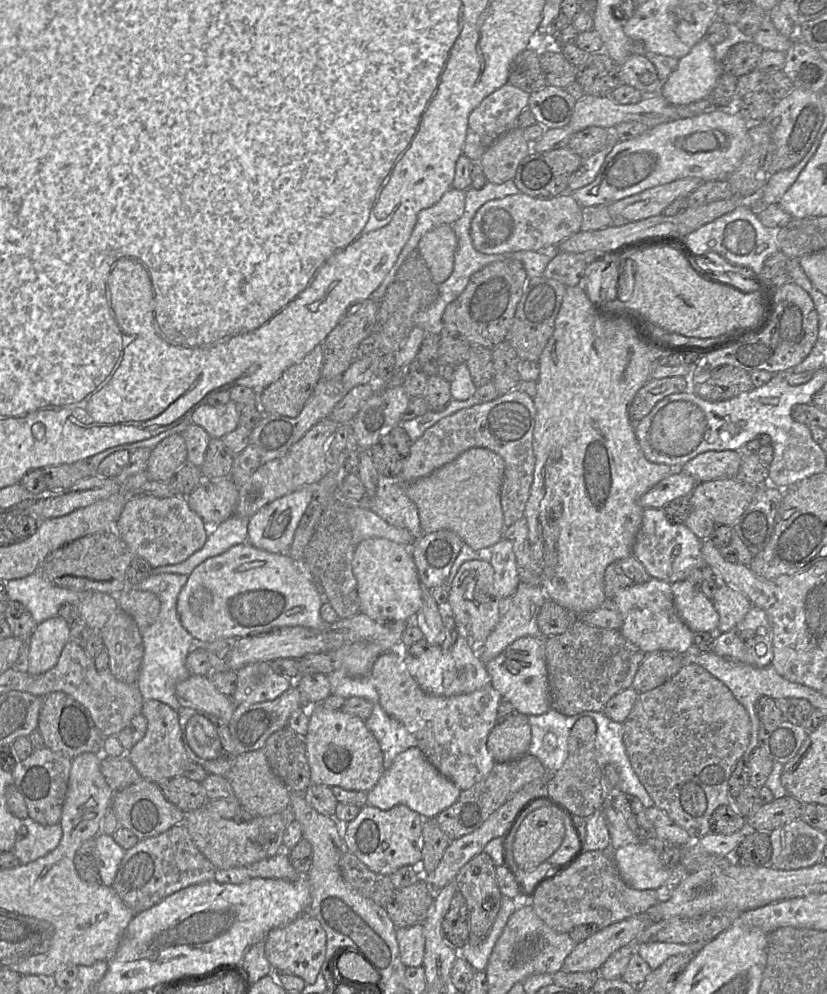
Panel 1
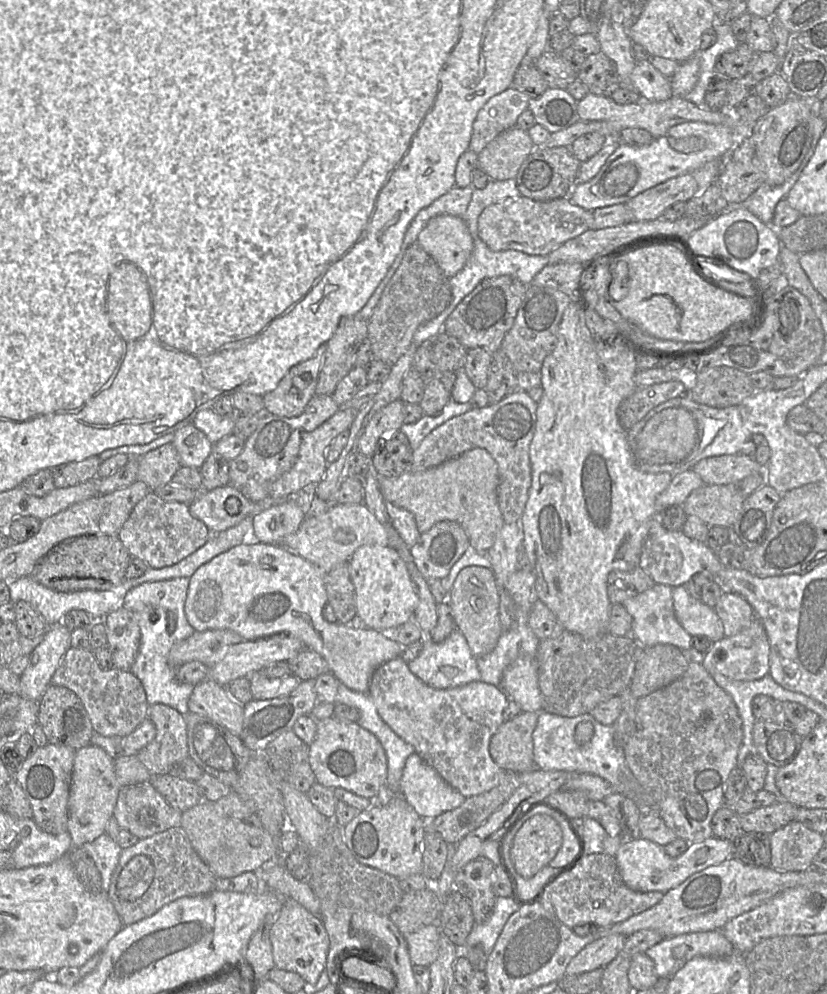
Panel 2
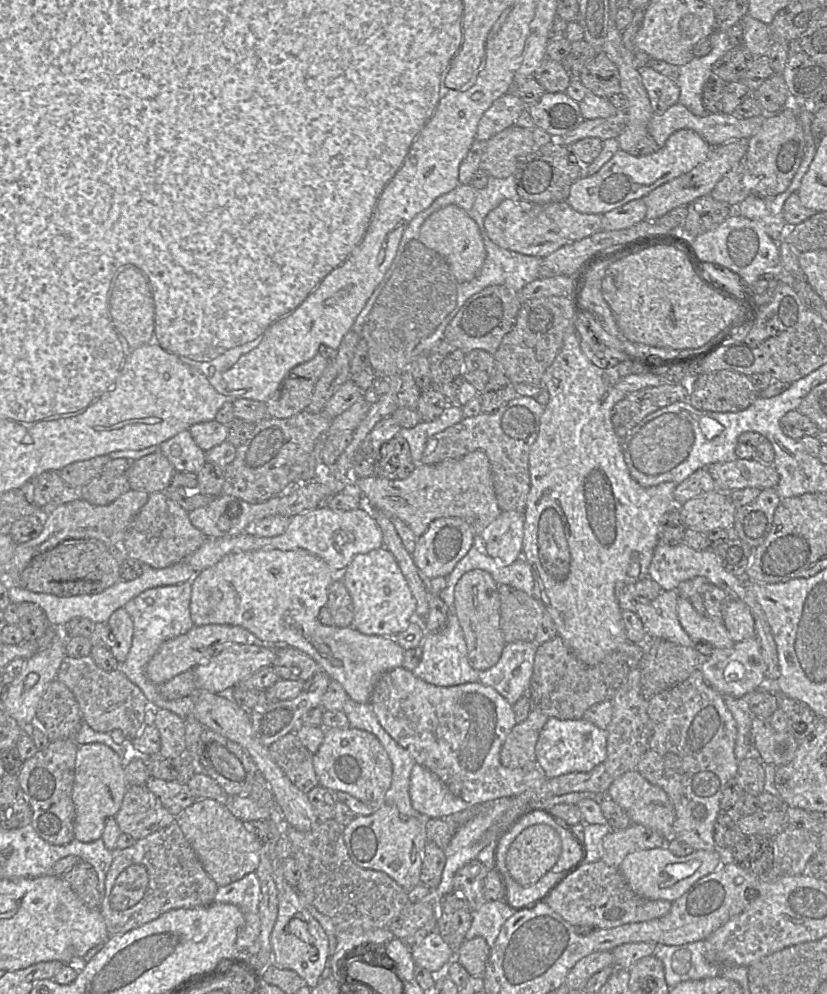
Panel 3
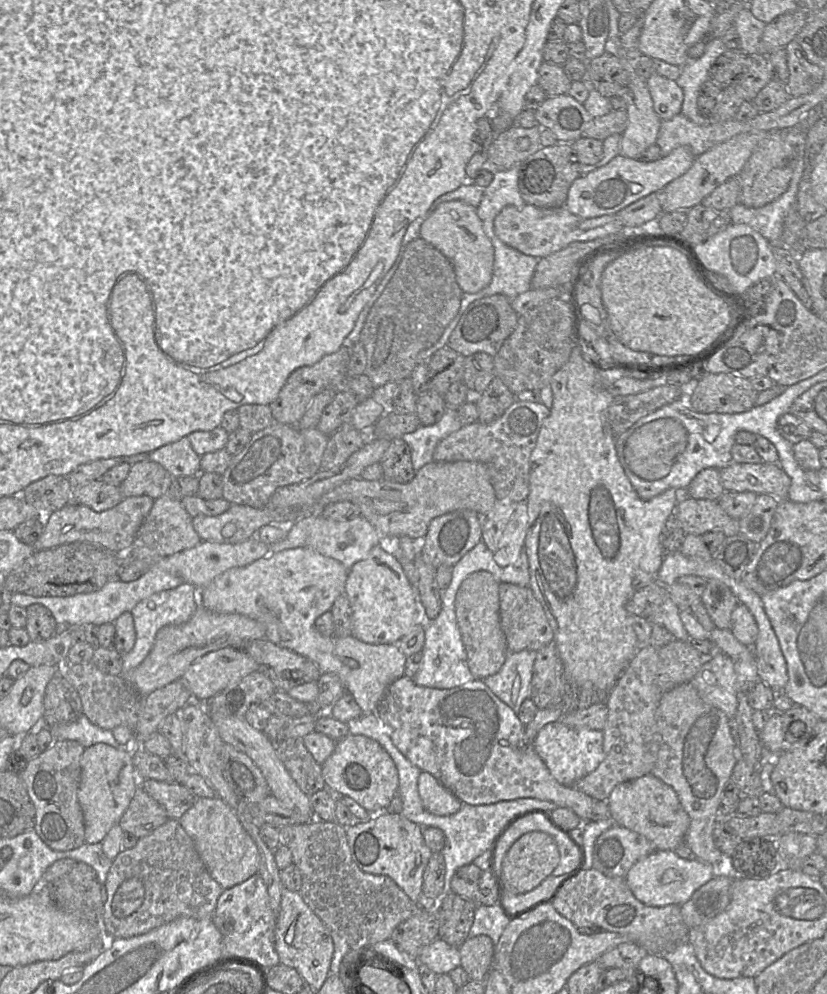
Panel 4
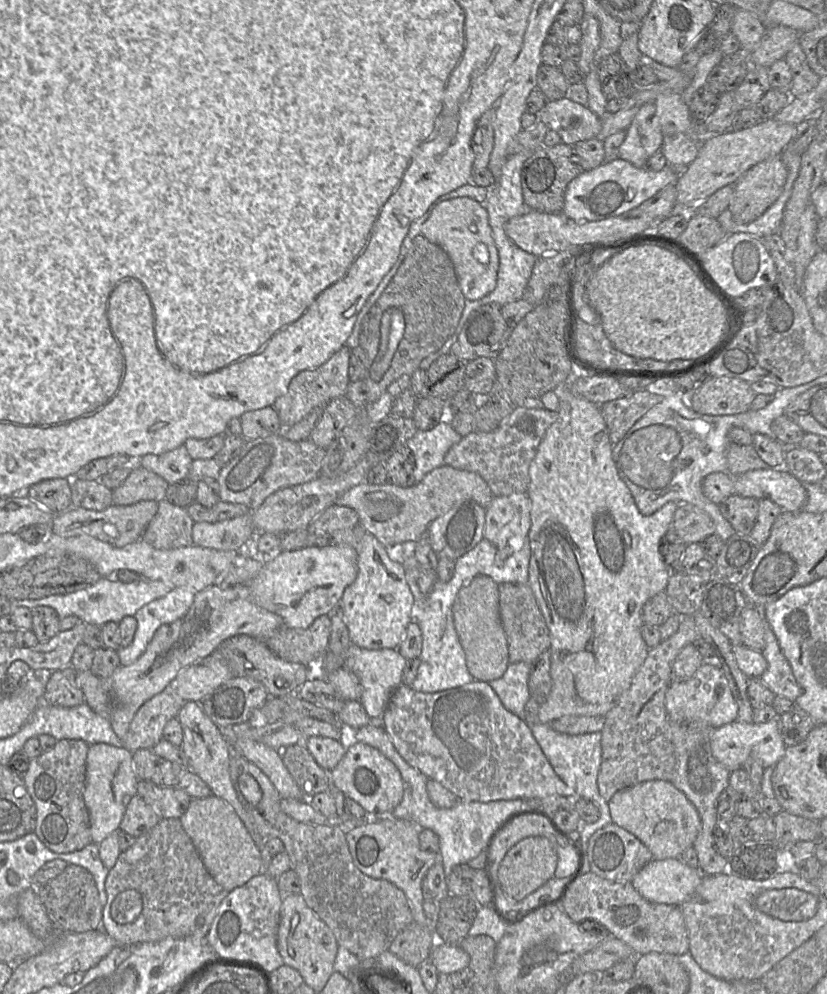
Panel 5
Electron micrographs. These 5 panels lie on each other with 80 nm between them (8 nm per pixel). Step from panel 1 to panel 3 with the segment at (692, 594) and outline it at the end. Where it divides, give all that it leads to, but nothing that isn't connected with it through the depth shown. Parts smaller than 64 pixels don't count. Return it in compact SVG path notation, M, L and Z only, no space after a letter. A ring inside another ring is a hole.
M679 597L677 604L679 622L692 639L705 640L714 648L731 648L734 645L722 618L699 614L687 598Z

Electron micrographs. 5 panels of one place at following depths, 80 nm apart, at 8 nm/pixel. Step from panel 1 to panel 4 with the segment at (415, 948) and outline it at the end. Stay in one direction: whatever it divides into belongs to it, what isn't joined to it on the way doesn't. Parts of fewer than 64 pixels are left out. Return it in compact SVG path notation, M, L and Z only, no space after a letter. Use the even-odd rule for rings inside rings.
M436 938L422 950L417 961L419 964L426 965L437 975L449 974L450 971L461 966L458 949Z

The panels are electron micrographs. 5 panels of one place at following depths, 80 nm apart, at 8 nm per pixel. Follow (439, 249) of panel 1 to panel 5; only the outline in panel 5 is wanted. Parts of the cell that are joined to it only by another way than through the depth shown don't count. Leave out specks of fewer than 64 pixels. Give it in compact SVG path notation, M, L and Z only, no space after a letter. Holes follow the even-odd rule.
M452 198L435 203L428 212L420 233L449 256L466 299L478 300L495 289L499 255L483 204L471 198Z

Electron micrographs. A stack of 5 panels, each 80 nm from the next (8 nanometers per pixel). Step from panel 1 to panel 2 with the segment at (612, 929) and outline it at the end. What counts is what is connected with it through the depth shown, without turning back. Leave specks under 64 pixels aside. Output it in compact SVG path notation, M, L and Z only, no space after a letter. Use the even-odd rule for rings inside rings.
M615 933L592 941L572 958L567 965L566 975L579 975L604 968L623 951L626 938Z

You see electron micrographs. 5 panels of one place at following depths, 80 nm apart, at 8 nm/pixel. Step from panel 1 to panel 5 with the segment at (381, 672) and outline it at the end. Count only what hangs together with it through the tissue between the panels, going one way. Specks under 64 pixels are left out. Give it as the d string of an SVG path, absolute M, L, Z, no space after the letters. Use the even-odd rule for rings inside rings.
M473 680L466 685L435 693L419 692L414 690L412 686L402 683L393 693L382 718L384 721L384 728L390 735L393 745L407 763L422 772L428 779L435 780L442 784L445 788L454 793L459 798L459 801L490 802L495 800L512 800L517 798L543 799L550 796L560 796L562 794L577 794L555 773L553 767L534 738L530 724L509 711L503 705L500 698L488 682Z

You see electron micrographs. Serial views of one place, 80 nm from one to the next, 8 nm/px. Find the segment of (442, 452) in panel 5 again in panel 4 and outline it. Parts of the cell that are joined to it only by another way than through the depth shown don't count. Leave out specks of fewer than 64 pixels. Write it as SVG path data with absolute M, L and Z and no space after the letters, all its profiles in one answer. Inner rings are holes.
M447 407L435 424L420 425L415 431L401 437L410 448L415 473L424 465L433 462L433 452L442 439L462 427L457 409Z

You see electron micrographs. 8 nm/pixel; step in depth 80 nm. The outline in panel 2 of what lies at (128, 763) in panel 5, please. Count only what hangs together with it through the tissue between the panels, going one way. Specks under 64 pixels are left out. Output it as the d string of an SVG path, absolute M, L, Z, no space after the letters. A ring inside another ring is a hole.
M88 745L76 751L68 799L67 832L71 836L72 848L82 847L105 833L120 789L115 775L114 759L105 750Z

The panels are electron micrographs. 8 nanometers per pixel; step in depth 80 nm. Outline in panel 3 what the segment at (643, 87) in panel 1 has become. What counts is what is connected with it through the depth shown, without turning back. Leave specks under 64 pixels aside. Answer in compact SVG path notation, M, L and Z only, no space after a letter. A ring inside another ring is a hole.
M650 66L638 70L648 94L653 114L661 115L678 102L680 90L676 81L658 73Z

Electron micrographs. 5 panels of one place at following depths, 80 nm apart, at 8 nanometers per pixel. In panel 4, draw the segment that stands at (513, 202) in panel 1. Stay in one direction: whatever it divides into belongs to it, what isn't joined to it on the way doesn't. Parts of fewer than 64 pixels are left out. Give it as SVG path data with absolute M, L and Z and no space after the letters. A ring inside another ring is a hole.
M525 204L521 208L504 207L495 217L495 235L507 246L525 255L541 259L574 242L587 242L619 233L624 226L615 214L596 218L581 218L572 214L565 206L547 209Z

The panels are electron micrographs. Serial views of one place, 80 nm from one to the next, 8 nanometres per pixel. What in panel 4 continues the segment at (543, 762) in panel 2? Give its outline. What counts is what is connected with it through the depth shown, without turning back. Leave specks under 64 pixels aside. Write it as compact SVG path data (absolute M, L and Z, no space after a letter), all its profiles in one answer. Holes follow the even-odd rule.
M556 721L548 723L539 731L533 742L533 749L560 784L574 786L577 781L593 772L604 759L603 742L603 731L573 728Z

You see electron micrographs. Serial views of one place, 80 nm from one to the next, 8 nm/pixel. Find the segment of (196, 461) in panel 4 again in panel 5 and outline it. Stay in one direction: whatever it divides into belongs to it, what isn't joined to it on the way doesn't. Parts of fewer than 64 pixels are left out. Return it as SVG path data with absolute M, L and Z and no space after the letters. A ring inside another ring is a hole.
M185 445L162 454L146 454L138 465L162 477L169 485L188 478L193 459Z

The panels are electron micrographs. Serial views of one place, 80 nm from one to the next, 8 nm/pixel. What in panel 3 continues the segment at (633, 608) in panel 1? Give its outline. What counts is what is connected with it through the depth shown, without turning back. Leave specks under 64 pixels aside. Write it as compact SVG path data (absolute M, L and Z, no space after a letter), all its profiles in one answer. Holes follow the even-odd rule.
M676 590L662 591L652 602L637 607L636 614L643 623L647 639L665 640L692 647L693 639L685 632L678 619L678 598Z

